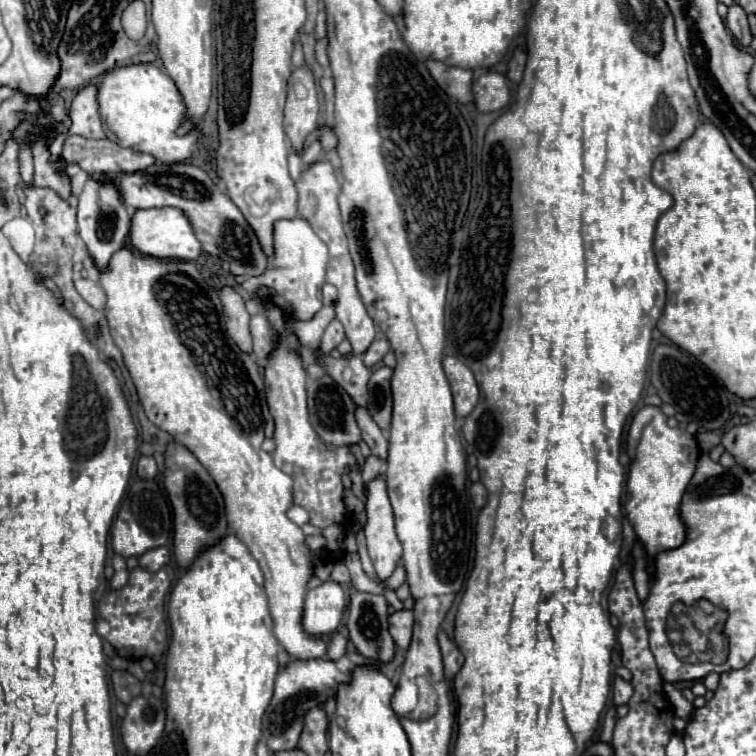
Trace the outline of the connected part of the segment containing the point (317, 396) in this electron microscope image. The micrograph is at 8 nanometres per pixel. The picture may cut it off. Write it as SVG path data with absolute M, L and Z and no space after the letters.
M324 375L322 379L316 379L316 381L308 381L306 389L308 389L310 423L324 443L334 447L346 447L362 441L362 433L354 417L356 403L350 399L350 395L346 395L346 391L342 391L342 387L338 387L338 383L330 375Z

